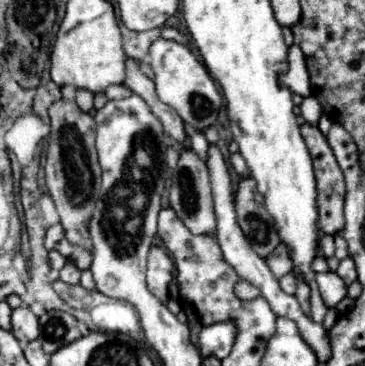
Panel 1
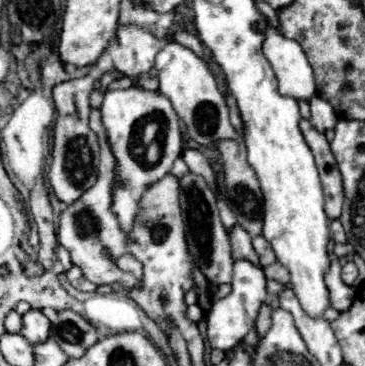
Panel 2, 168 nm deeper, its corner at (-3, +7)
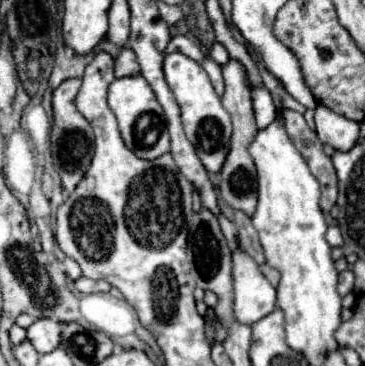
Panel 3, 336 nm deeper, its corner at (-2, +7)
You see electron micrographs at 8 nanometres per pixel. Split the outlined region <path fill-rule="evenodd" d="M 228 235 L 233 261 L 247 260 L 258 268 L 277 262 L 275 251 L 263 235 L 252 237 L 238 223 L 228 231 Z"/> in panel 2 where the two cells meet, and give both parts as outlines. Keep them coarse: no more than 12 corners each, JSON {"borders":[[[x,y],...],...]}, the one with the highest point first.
{"borders":[[[236,224],[228,231],[233,261],[262,268],[252,236]],[[264,236],[252,237],[262,267],[277,262],[275,251]]]}

